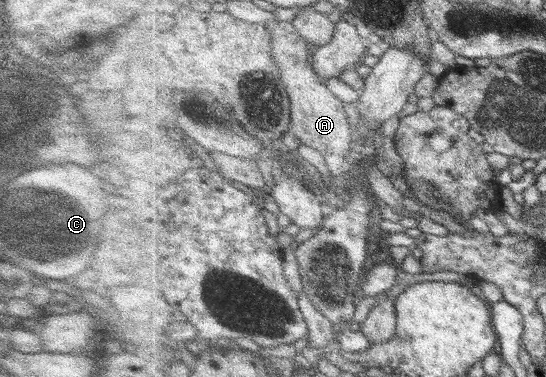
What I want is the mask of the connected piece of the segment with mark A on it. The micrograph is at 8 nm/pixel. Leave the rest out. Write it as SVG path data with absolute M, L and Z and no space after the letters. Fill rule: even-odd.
M277 19L266 26L273 34L273 57L281 68L282 78L291 94L291 132L295 133L303 144L315 148L325 157L332 170L330 174L336 174L341 180L338 181L340 186L336 187L344 190L344 176L350 170L354 155L350 144L355 141L355 136L352 136L355 123L348 117L346 103L320 79L312 59L314 46L299 33L293 21L282 22Z

